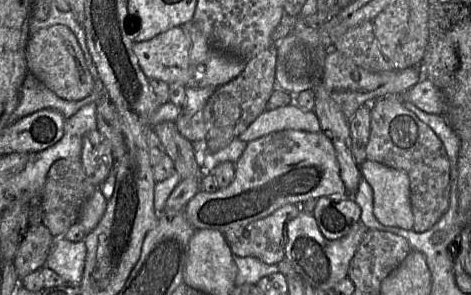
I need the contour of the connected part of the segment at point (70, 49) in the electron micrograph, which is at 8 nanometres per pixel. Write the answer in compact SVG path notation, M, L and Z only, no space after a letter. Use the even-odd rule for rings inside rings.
M53 25L30 35L26 46L26 62L28 72L60 98L82 100L94 91L95 83L83 51L75 34L65 25Z

